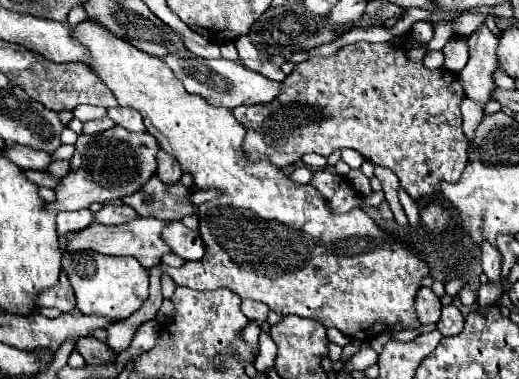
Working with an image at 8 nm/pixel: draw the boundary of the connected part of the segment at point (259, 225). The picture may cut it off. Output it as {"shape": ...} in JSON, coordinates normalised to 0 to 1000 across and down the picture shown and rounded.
{"shape":[[[181,53],[146,63],[135,90],[173,137],[173,164],[166,164],[170,179],[216,237],[235,285],[258,285],[274,301],[281,348],[304,369],[312,396],[347,427],[355,454],[374,464],[374,491],[382,501],[428,501],[420,528],[382,544],[382,612],[397,644],[393,681],[358,691],[347,707],[308,697],[312,718],[328,723],[343,755],[370,765],[439,760],[462,786],[509,797],[524,823],[601,839],[628,865],[647,860],[659,881],[694,902],[713,902],[713,892],[736,881],[744,860],[771,855],[794,871],[809,860],[798,823],[798,781],[809,760],[809,739],[825,723],[825,702],[813,681],[786,665],[778,644],[763,639],[755,623],[740,617],[701,554],[640,565],[632,544],[624,544],[624,522],[617,522],[601,491],[563,485],[559,470],[520,427],[482,433],[462,396],[470,338],[455,322],[447,296],[405,280],[389,253],[362,248],[351,216],[308,153],[270,137]]]}

